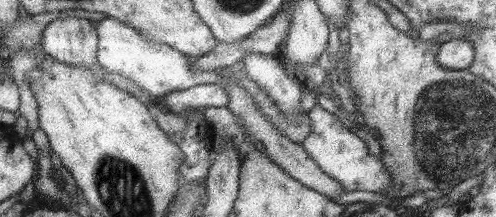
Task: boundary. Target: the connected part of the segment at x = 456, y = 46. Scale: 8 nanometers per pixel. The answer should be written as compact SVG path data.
M456 36L440 44L436 50L437 64L441 68L453 71L466 70L471 65L473 57L472 43Z

